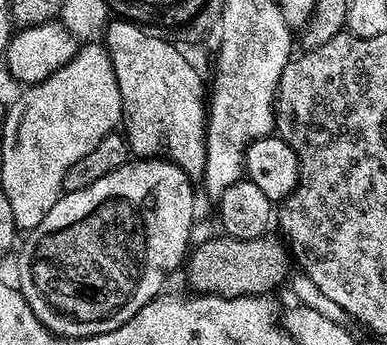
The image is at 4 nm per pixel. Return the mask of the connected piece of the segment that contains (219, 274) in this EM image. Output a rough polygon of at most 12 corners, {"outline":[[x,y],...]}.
{"outline":[[268,233],[213,235],[188,254],[188,288],[262,296],[291,271]]}

